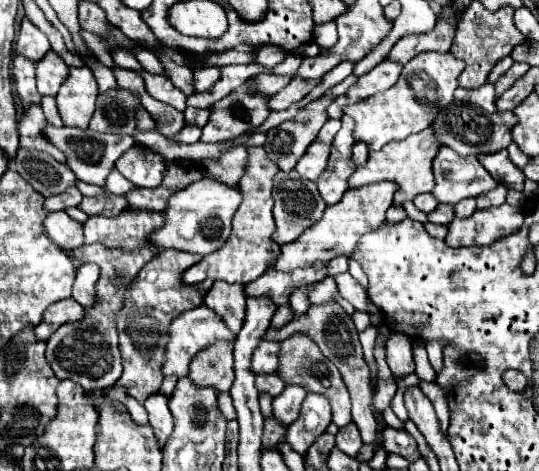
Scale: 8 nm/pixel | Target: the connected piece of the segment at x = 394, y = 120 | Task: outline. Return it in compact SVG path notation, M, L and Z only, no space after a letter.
M421 54L419 58L413 58L409 66L403 66L395 86L383 94L379 92L359 104L343 108L343 114L355 120L355 142L365 142L371 150L381 150L391 140L405 140L407 136L431 126L439 110L453 100L453 92L459 86L457 78L463 68L465 62L457 60L453 54Z

